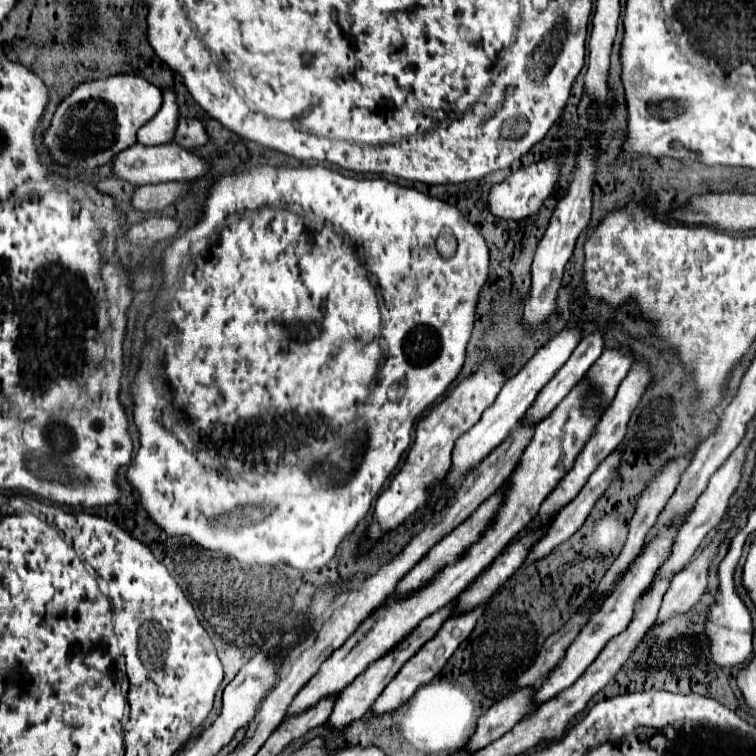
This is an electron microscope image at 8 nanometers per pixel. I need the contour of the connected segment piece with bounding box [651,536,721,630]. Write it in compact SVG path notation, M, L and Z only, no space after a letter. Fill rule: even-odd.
M717 536L713 540L713 544L709 544L703 554L699 554L685 570L677 572L667 594L663 596L663 604L659 610L659 616L655 620L655 624L651 626L651 630L659 624L663 624L665 620L669 620L675 614L681 612L689 612L701 598L701 594L707 588L707 566L711 562L711 558L717 552L717 546L721 542L721 536Z

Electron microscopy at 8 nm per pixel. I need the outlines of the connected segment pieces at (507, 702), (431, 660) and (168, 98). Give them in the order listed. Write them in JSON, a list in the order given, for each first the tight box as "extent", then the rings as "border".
[{"extent":[465,688,535,752],"border":[[[535,688],[519,690],[499,702],[495,702],[485,714],[477,718],[477,730],[469,738],[465,750],[477,752],[479,748],[485,748],[493,740],[501,738],[507,730],[511,730],[517,722],[525,718],[525,714],[531,710],[531,694]]]},{"extent":[371,606,485,716],"border":[[[485,606],[473,610],[473,612],[465,614],[465,616],[449,618],[449,620],[441,626],[439,634],[437,634],[433,640],[429,640],[429,642],[399,670],[399,674],[387,684],[387,688],[385,688],[383,694],[381,694],[381,698],[377,698],[375,704],[371,706],[371,714],[383,716],[383,714],[389,714],[389,712],[397,710],[401,704],[405,704],[405,702],[415,694],[415,690],[417,690],[419,686],[423,686],[423,684],[427,684],[429,680],[433,680],[433,678],[441,672],[441,668],[445,666],[445,662],[451,658],[451,654],[457,650],[457,646],[469,636],[469,632],[473,630],[473,626],[475,626],[477,618],[483,614],[483,610],[485,610]]]},{"extent":[137,88,179,146],"border":[[[171,88],[163,90],[163,108],[157,116],[153,116],[137,134],[139,144],[155,146],[155,144],[167,144],[175,136],[175,128],[179,122],[179,106],[175,92]]]}]

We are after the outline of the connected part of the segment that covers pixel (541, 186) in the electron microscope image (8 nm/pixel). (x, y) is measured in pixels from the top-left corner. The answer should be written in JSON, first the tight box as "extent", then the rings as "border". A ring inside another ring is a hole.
{"extent":[489,158,559,220],"border":[[[555,158],[537,162],[525,170],[517,170],[515,174],[511,174],[505,182],[497,184],[491,188],[489,194],[489,208],[493,212],[493,216],[497,218],[511,218],[511,220],[523,220],[531,214],[535,214],[541,204],[545,202],[545,198],[549,198],[555,192],[555,184],[559,178],[559,162]]]}

